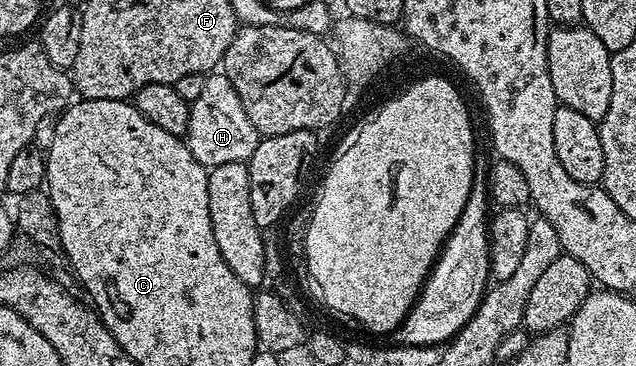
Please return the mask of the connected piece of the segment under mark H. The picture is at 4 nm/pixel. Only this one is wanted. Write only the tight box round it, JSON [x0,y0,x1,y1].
[184,75,260,170]

